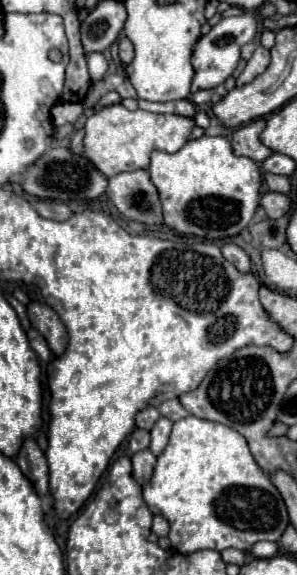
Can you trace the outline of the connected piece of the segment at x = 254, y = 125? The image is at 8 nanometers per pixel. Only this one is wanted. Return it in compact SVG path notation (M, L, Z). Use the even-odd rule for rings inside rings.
M263 118L253 120L253 122L237 128L233 132L233 138L231 138L235 156L245 156L245 158L251 158L255 162L263 162L267 156L271 156L273 152L259 140L259 134L263 132L263 128L265 128Z

